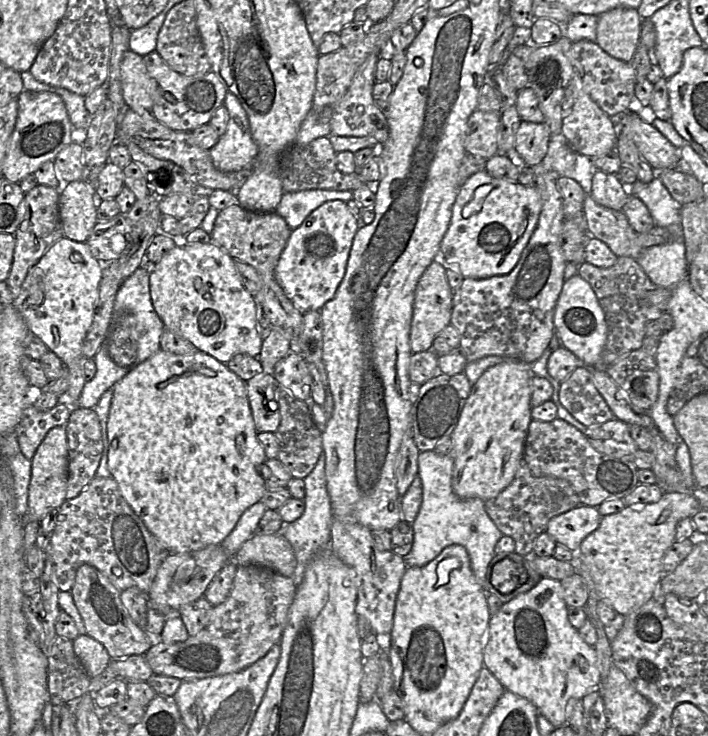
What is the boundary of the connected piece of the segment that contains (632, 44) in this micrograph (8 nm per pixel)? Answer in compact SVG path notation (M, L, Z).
M617 7L598 16L596 43L610 56L632 61L640 42L642 18L637 9Z

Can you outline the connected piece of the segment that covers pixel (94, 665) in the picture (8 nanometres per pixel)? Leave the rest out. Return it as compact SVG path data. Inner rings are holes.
M87 634L78 635L73 641L73 648L91 679L99 676L112 660L103 644Z

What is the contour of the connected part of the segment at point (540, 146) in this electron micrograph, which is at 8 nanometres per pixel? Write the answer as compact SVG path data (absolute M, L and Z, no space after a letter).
M521 121L515 136L515 157L521 164L539 164L548 150L551 134L544 123Z

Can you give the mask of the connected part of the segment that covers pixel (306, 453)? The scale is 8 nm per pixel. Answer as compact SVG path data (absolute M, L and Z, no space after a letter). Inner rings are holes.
M281 384L276 387L276 396L280 408L280 425L274 433L279 444L277 459L288 469L292 477L304 479L323 453L321 430L314 422L305 401L293 396Z

